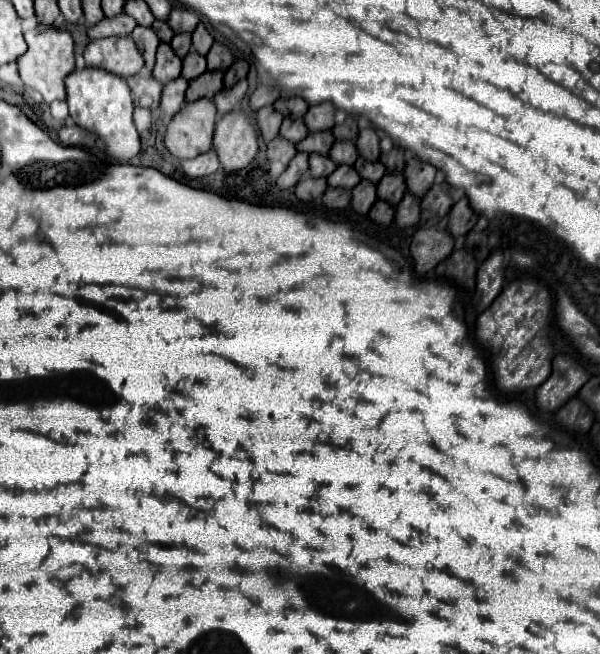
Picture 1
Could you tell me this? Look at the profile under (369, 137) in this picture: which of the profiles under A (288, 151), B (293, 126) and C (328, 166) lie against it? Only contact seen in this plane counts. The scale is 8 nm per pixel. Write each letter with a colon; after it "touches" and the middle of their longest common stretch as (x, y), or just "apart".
A: apart
B: apart
C: apart

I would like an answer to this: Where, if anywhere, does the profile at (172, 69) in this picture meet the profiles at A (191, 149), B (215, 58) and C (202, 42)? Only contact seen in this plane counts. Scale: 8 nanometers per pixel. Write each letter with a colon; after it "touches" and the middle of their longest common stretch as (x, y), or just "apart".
A: apart
B: apart
C: apart

